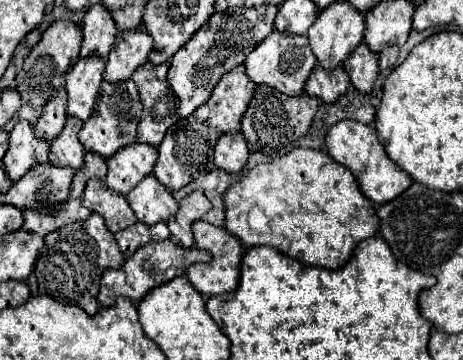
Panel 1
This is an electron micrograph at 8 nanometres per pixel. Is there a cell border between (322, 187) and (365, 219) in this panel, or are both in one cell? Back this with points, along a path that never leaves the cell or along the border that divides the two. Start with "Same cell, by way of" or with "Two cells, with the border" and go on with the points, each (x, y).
Same cell, by way of (348, 208)

